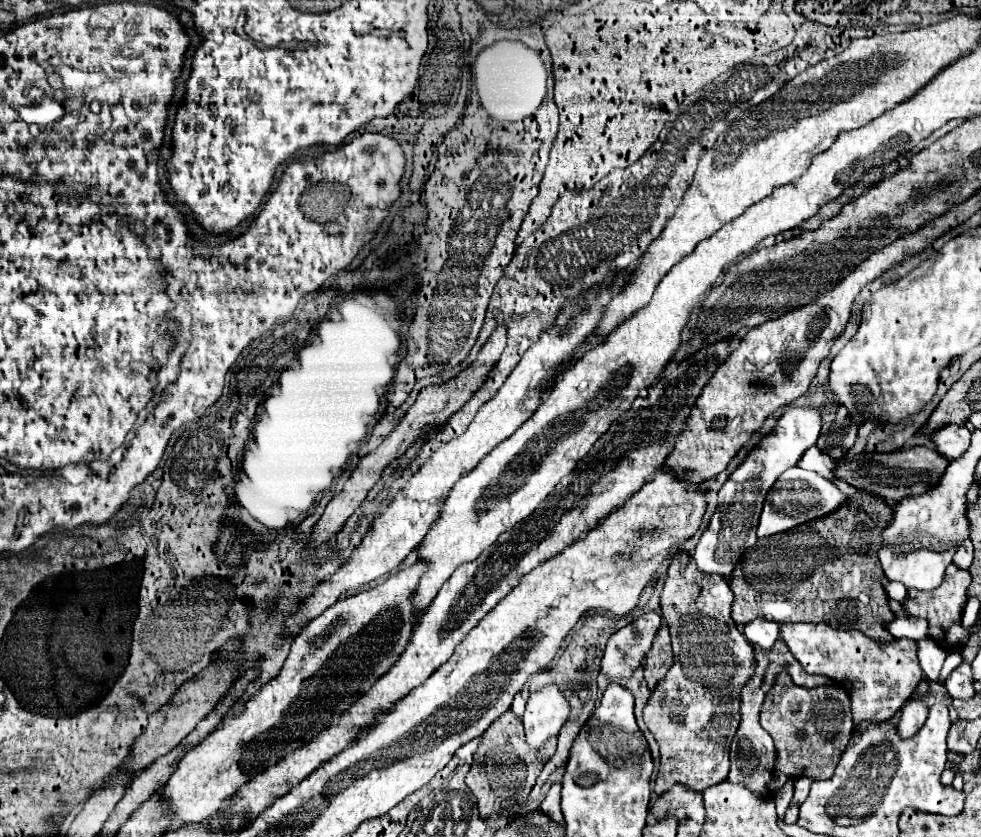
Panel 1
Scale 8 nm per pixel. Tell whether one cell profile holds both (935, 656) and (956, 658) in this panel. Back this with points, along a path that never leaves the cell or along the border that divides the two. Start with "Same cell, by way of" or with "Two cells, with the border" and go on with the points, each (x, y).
Two cells, with the border (938, 681), (940, 672), (943, 668), (943, 664), (950, 651)

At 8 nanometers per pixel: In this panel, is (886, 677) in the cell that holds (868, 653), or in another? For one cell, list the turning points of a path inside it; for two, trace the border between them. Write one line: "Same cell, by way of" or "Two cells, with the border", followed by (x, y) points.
Same cell, by way of (886, 662), (883, 676)

